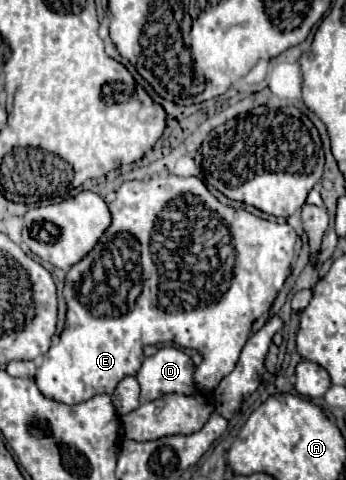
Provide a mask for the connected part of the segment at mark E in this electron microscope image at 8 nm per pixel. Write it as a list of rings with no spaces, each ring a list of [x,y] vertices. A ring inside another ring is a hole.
[[[168,174],[168,176],[154,176],[148,180],[122,182],[122,186],[116,190],[116,198],[108,204],[108,208],[112,214],[112,222],[106,228],[106,234],[102,234],[102,238],[98,240],[98,246],[94,246],[94,250],[90,250],[90,254],[86,254],[86,258],[82,258],[82,262],[76,262],[66,272],[64,292],[62,292],[66,306],[68,306],[66,326],[60,334],[60,340],[50,346],[50,350],[42,356],[42,364],[36,370],[34,380],[40,388],[40,392],[44,396],[48,396],[56,402],[64,402],[64,404],[78,404],[78,402],[90,400],[92,396],[98,396],[98,394],[112,394],[116,384],[122,378],[134,376],[140,370],[142,360],[144,360],[144,354],[142,354],[144,346],[162,344],[162,342],[176,342],[184,348],[196,348],[204,356],[204,362],[196,368],[194,382],[196,382],[198,390],[212,392],[218,386],[218,382],[234,370],[234,366],[238,362],[238,354],[250,336],[252,322],[270,310],[276,294],[282,290],[286,278],[290,276],[290,264],[294,258],[294,244],[296,244],[294,228],[284,220],[278,220],[278,222],[264,220],[264,218],[258,218],[258,216],[246,212],[244,208],[232,208],[232,206],[222,204],[216,196],[210,194],[206,184],[198,176],[180,178],[180,176]]]

